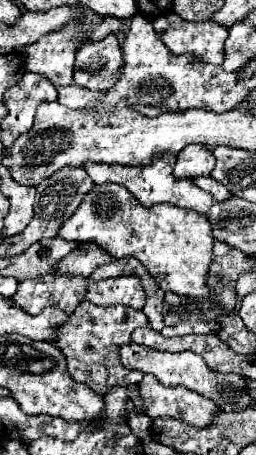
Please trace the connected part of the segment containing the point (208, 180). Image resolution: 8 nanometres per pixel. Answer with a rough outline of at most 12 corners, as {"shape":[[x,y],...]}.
{"shape":[[212,177],[192,179],[210,193],[216,203],[232,197],[230,191]]}

